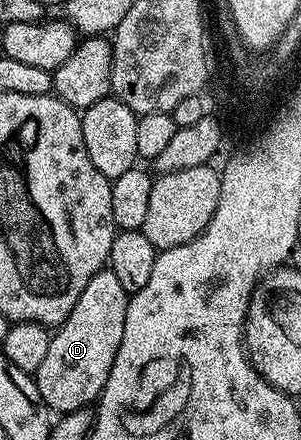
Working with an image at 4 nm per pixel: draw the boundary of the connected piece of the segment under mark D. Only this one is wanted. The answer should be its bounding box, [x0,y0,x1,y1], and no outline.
[34,268,129,416]

